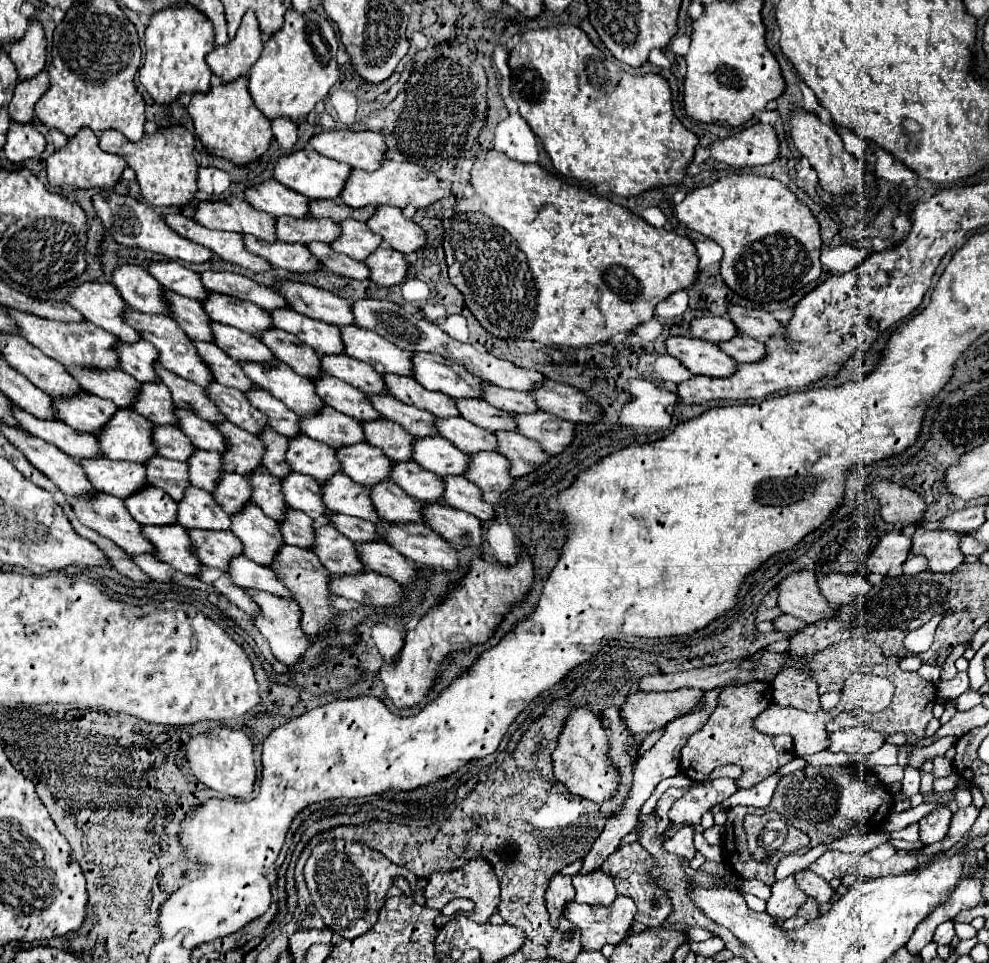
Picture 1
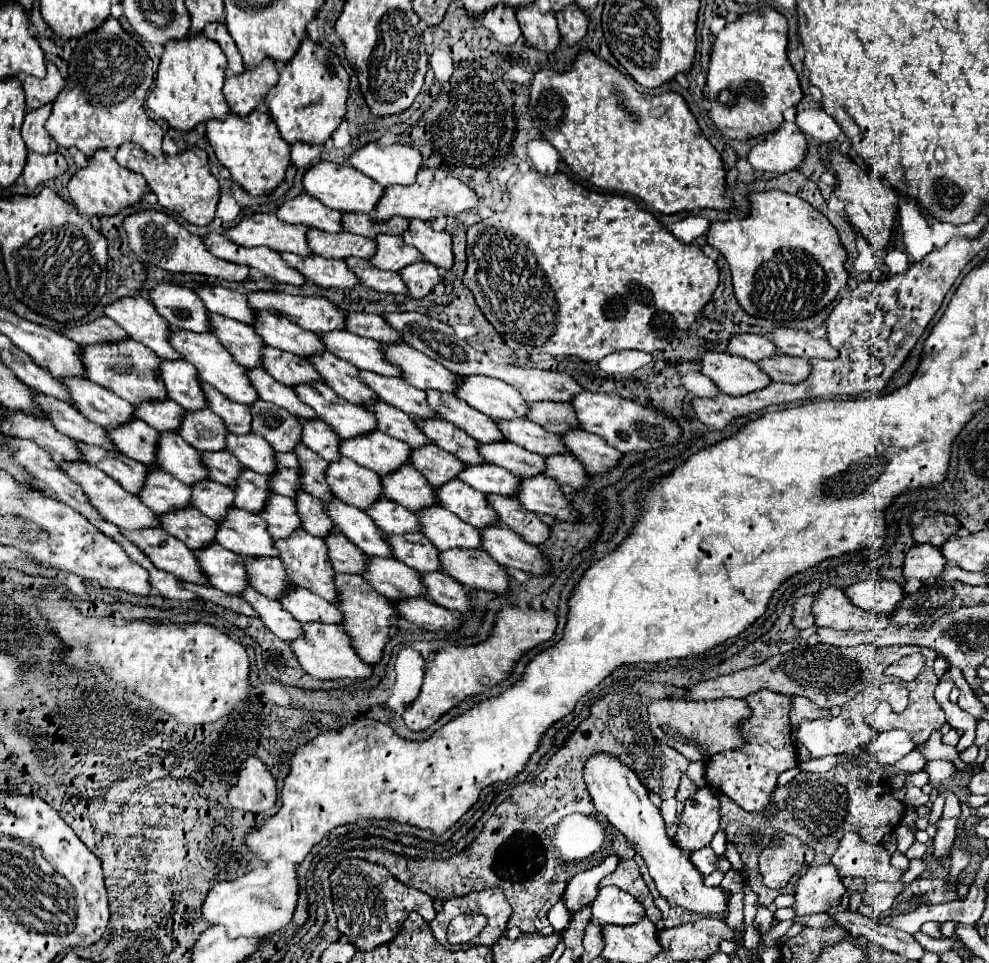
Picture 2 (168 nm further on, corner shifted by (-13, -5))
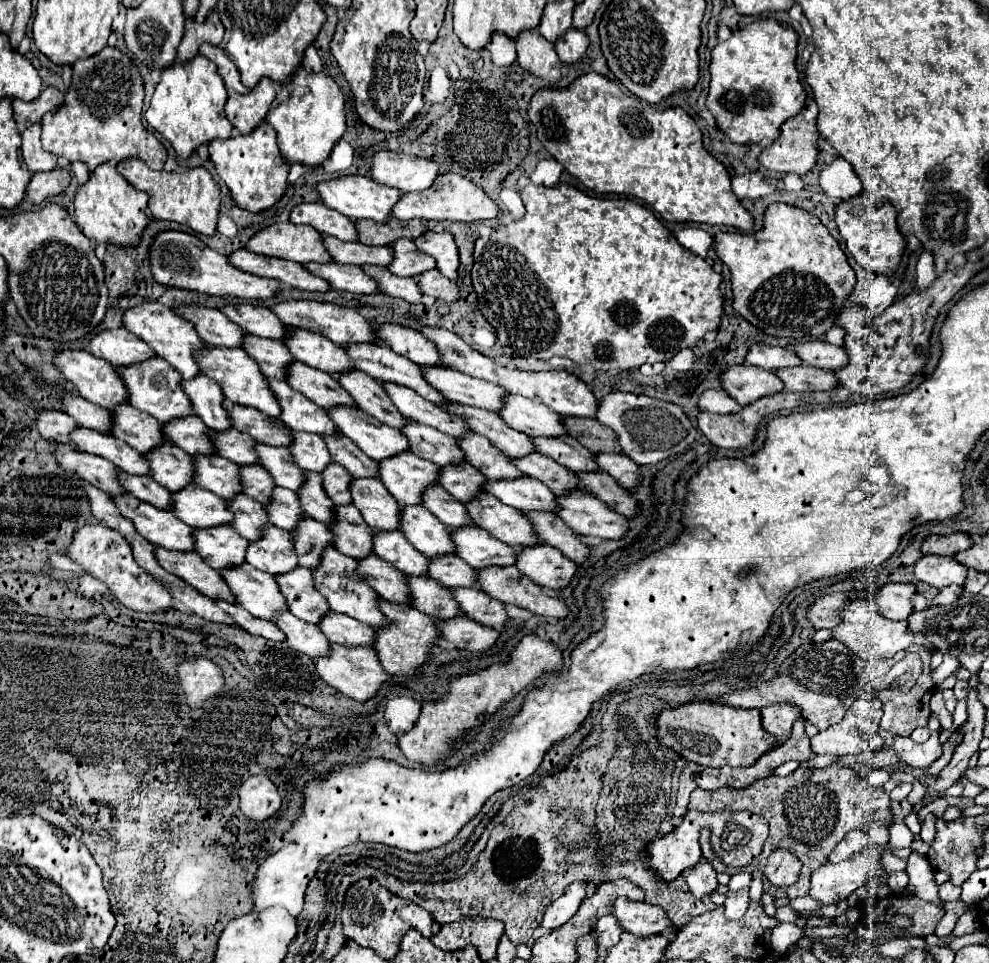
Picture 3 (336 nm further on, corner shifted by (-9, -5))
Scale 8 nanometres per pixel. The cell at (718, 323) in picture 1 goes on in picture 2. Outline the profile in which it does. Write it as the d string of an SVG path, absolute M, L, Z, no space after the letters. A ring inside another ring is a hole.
M734 334L728 342L728 352L742 356L746 360L758 362L762 358L768 358L772 354L776 354L776 346L764 338L764 336L756 336L756 334Z

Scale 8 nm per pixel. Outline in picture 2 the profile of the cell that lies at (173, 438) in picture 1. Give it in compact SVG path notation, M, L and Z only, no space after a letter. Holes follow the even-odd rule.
M228 450L204 452L202 464L208 468L208 478L226 486L232 486L232 478L236 478L236 470L240 470L240 462L228 454Z

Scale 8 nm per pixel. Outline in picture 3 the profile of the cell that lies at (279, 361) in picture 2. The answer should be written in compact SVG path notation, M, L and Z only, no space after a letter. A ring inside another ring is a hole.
M294 362L288 370L288 384L294 390L300 390L304 396L308 396L318 406L330 410L336 406L350 406L356 408L356 402L352 396L340 386L336 378L330 374L324 374L320 370L312 370L310 366L304 366L302 362Z

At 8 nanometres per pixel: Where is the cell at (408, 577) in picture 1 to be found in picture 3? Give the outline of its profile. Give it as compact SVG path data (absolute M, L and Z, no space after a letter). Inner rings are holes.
M478 588L452 590L452 594L468 618L472 618L484 626L490 626L494 630L502 630L506 626L508 614L500 600L484 594Z

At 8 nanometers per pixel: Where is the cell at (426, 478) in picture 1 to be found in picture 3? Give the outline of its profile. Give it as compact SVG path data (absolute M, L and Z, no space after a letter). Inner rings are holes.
M492 494L478 496L474 502L466 504L466 508L468 508L472 520L480 528L488 530L490 534L494 534L496 538L500 538L502 542L506 542L514 548L540 544L540 538L536 536L536 530L534 530L530 518L524 512L502 504Z

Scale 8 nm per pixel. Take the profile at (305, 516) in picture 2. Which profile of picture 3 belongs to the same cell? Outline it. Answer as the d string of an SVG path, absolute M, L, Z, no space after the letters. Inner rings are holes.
M354 504L336 508L336 520L330 530L334 534L334 548L342 554L356 560L372 554L374 530L364 522L360 510Z

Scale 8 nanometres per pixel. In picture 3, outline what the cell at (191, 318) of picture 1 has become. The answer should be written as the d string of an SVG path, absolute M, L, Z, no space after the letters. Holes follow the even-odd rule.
M244 336L244 350L256 358L260 364L260 370L268 378L276 380L286 380L288 378L288 366L294 360L294 356L288 352L286 344L282 342L272 342L268 338L256 338L256 336Z

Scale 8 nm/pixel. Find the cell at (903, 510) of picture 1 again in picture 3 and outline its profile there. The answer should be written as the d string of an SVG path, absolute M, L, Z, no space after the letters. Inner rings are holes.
M950 534L950 536L928 536L922 544L922 554L934 556L954 556L962 550L972 548L972 538L966 534Z

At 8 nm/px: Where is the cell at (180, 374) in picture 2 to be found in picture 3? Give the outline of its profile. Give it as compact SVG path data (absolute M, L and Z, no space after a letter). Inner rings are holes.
M200 374L192 380L184 380L182 382L184 392L188 394L196 414L202 418L202 422L216 432L224 432L232 428L230 416L224 410L222 402L224 402L224 392L218 386L216 380Z

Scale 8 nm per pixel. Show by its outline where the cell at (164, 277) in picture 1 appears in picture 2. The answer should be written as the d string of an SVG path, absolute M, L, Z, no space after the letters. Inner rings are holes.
M202 286L196 290L196 294L200 296L200 300L210 312L252 324L254 310L248 306L244 294L222 288L222 286Z

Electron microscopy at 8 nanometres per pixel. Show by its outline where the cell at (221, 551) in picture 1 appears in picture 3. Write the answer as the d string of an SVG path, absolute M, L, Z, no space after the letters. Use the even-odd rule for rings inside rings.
M298 566L296 570L282 574L276 580L278 580L280 590L288 598L290 612L296 618L318 624L320 618L324 618L330 612L326 598L314 588L312 570L304 570L304 568Z

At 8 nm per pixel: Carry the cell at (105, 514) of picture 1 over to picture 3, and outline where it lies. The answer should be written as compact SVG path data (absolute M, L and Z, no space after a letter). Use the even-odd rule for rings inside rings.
M156 548L156 558L166 572L186 580L190 586L200 590L204 596L208 596L212 600L224 600L224 602L236 604L236 598L234 598L230 586L220 576L220 572L212 570L200 558L200 554L196 554L196 552L182 554L182 552L174 552L174 550L170 552L164 548Z

